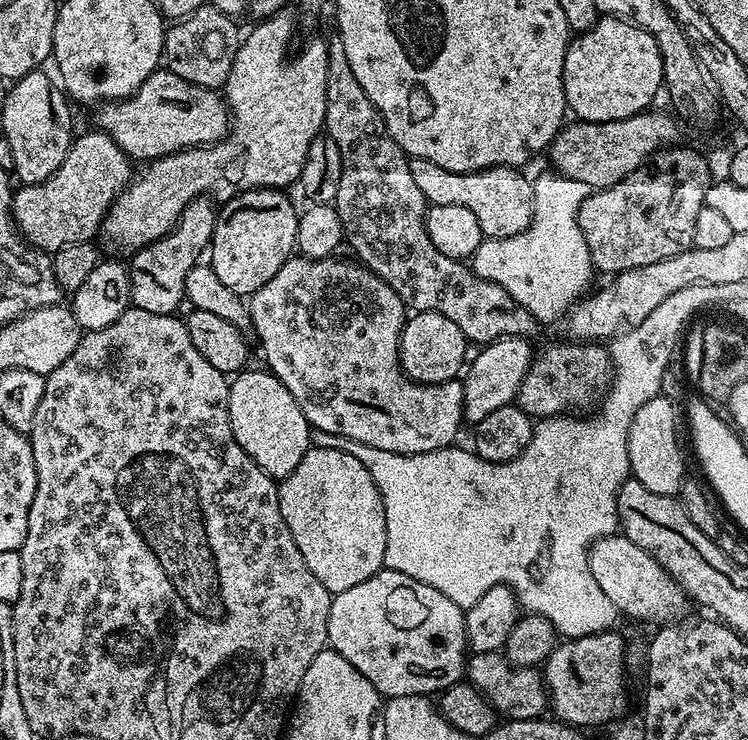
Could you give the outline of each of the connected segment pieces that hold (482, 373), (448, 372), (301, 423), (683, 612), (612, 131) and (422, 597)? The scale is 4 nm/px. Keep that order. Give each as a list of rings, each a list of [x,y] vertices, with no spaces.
[[[505,336],[502,340],[493,340],[483,345],[476,357],[471,357],[462,376],[464,386],[464,419],[475,426],[482,418],[494,414],[494,410],[502,410],[502,406],[513,403],[522,386],[522,378],[526,378],[534,359],[534,348],[527,339],[519,336]]]
[[[418,312],[404,321],[400,335],[400,368],[418,384],[444,384],[456,380],[465,371],[468,348],[469,341],[450,318],[442,318],[437,312]]]
[[[267,370],[248,371],[241,371],[228,385],[228,417],[230,426],[234,430],[234,438],[238,442],[238,446],[242,446],[242,450],[246,450],[246,454],[250,454],[252,461],[265,474],[273,478],[286,477],[290,474],[290,470],[294,470],[294,466],[298,466],[298,462],[302,462],[302,454],[306,454],[306,450],[310,446],[308,419],[306,414],[302,414],[294,394],[290,394],[290,390],[286,390],[286,386],[282,386],[282,382],[277,376],[273,376]]]
[[[622,534],[603,536],[588,549],[588,561],[594,582],[598,582],[602,594],[614,602],[621,617],[629,616],[632,620],[645,620],[651,626],[663,626],[679,622],[689,615],[688,595],[654,557],[646,554],[642,546],[634,546],[630,538]]]
[[[645,110],[637,116],[614,122],[576,120],[565,123],[548,145],[546,156],[552,159],[553,166],[568,179],[565,181],[573,185],[589,190],[614,186],[634,170],[645,167],[657,152],[677,143],[677,117],[667,111],[656,111]]]
[[[383,567],[366,578],[366,582],[358,582],[358,586],[350,586],[350,590],[333,595],[328,619],[328,644],[342,654],[342,658],[362,674],[362,678],[371,682],[381,697],[439,694],[451,684],[461,683],[466,672],[466,657],[470,649],[464,613],[465,609],[450,602],[450,598],[434,590],[434,586],[418,582],[393,568]]]

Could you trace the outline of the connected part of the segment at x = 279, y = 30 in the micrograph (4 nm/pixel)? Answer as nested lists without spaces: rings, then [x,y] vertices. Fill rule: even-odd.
[[[285,10],[275,12],[273,16],[263,17],[249,32],[241,39],[238,50],[234,54],[234,66],[230,66],[228,81],[224,83],[222,95],[228,105],[230,113],[230,127],[227,136],[218,144],[209,144],[202,148],[186,148],[182,152],[175,152],[169,156],[163,156],[157,160],[151,161],[144,173],[137,175],[128,181],[125,188],[120,191],[120,197],[110,206],[110,210],[104,216],[102,225],[102,236],[105,236],[112,244],[121,244],[127,250],[144,248],[147,244],[153,244],[156,240],[161,240],[168,232],[175,228],[176,223],[180,220],[182,210],[190,202],[204,198],[211,198],[216,202],[223,202],[232,196],[239,196],[242,192],[248,192],[252,188],[279,188],[287,189],[287,184],[295,185],[302,174],[302,166],[306,166],[306,153],[310,150],[310,142],[314,142],[316,136],[321,135],[326,118],[326,70],[328,69],[328,46],[323,39],[312,40],[293,60],[288,60],[288,43],[292,40],[292,31],[295,30],[296,24],[292,21],[291,11]]]

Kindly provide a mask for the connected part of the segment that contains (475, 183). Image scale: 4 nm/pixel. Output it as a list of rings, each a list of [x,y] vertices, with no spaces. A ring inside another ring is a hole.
[[[415,158],[409,159],[408,165],[414,183],[418,190],[422,190],[429,205],[466,206],[466,210],[471,210],[474,218],[478,218],[478,226],[482,226],[485,237],[494,240],[510,238],[514,234],[522,234],[530,226],[534,214],[534,184],[523,176],[520,168],[483,168],[481,172],[455,172],[442,170],[442,166],[434,166],[434,162]]]

